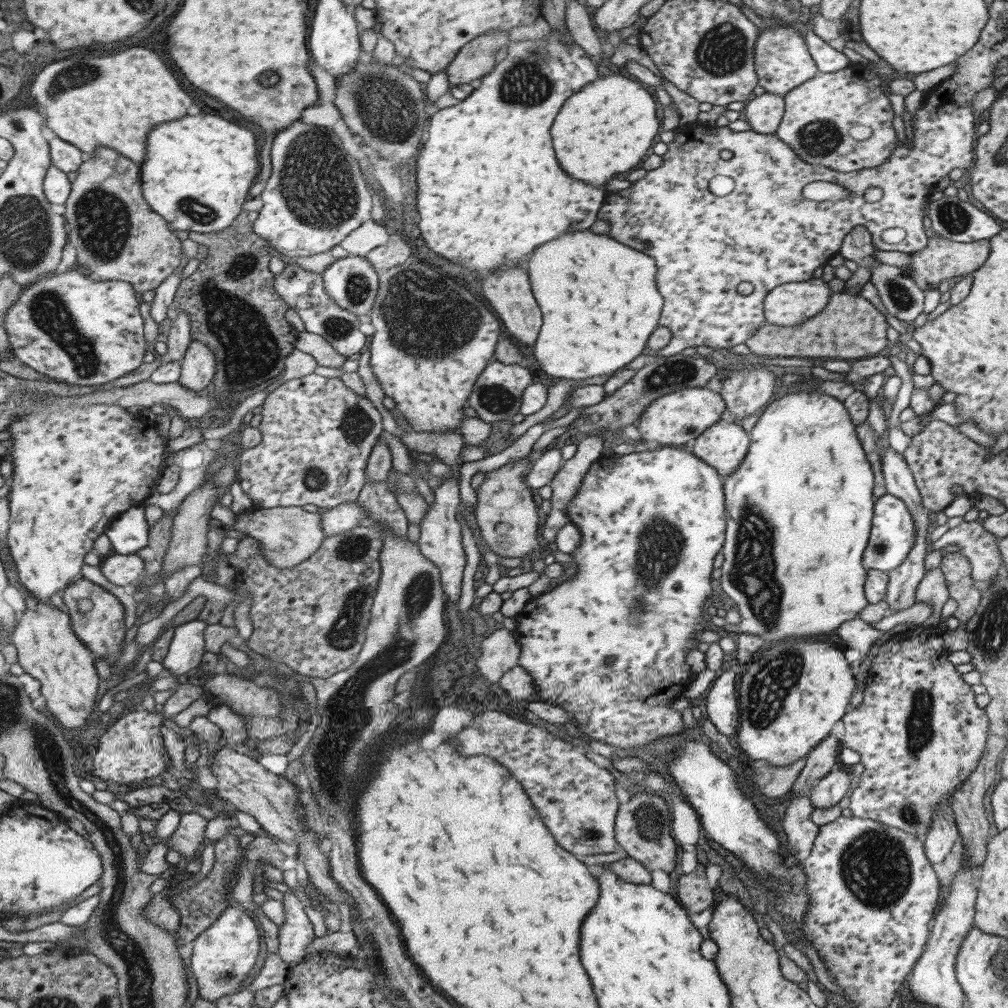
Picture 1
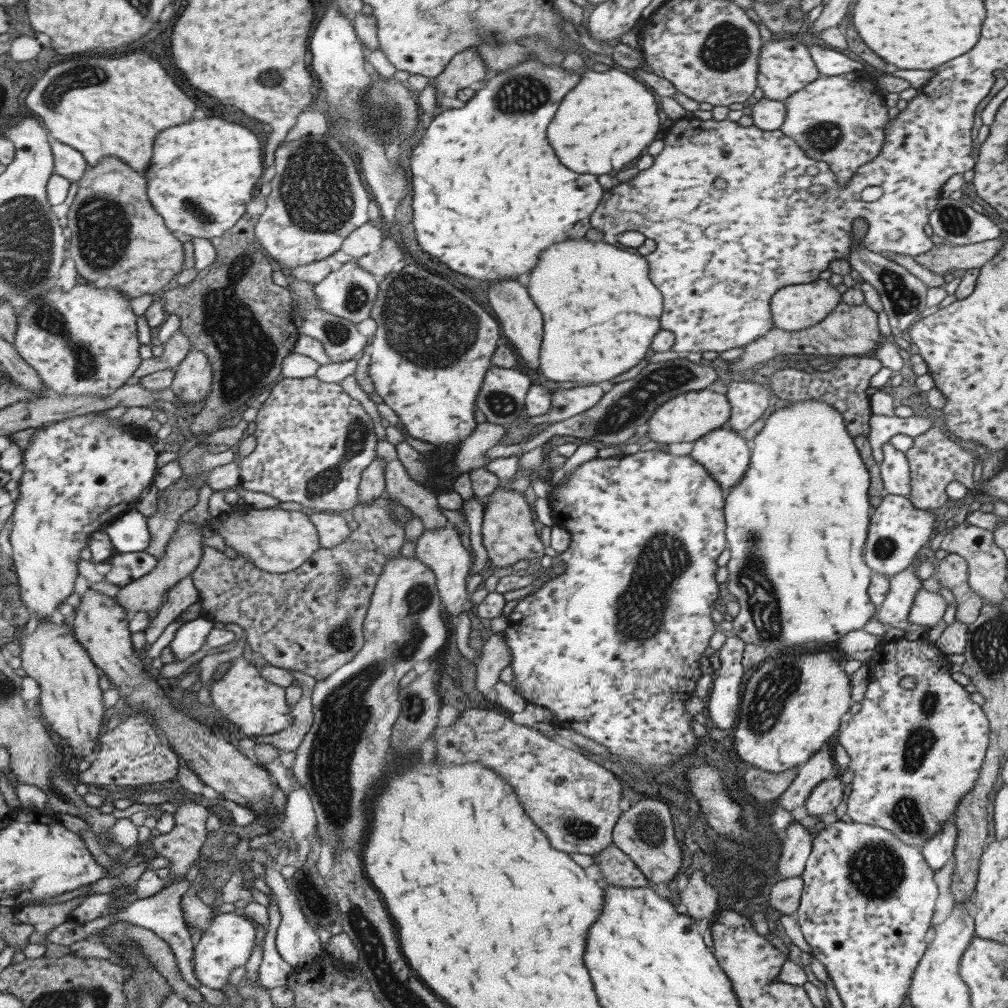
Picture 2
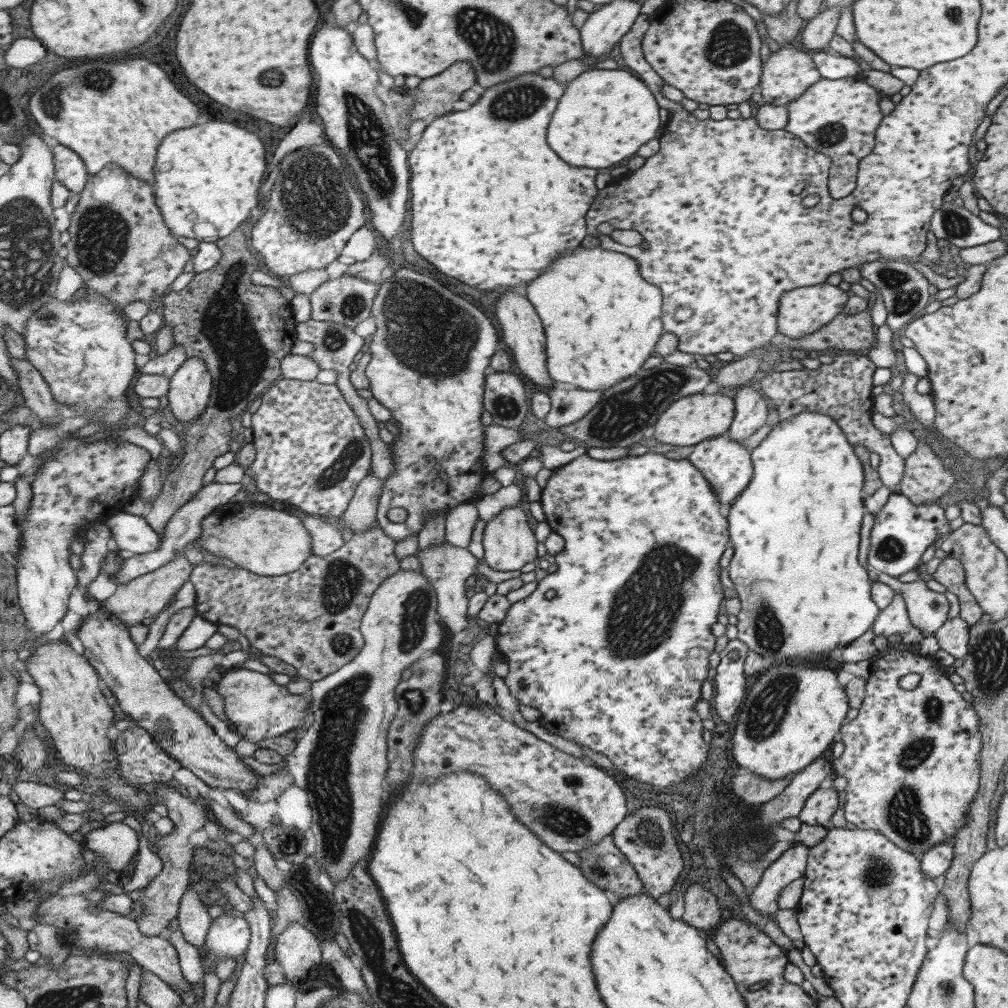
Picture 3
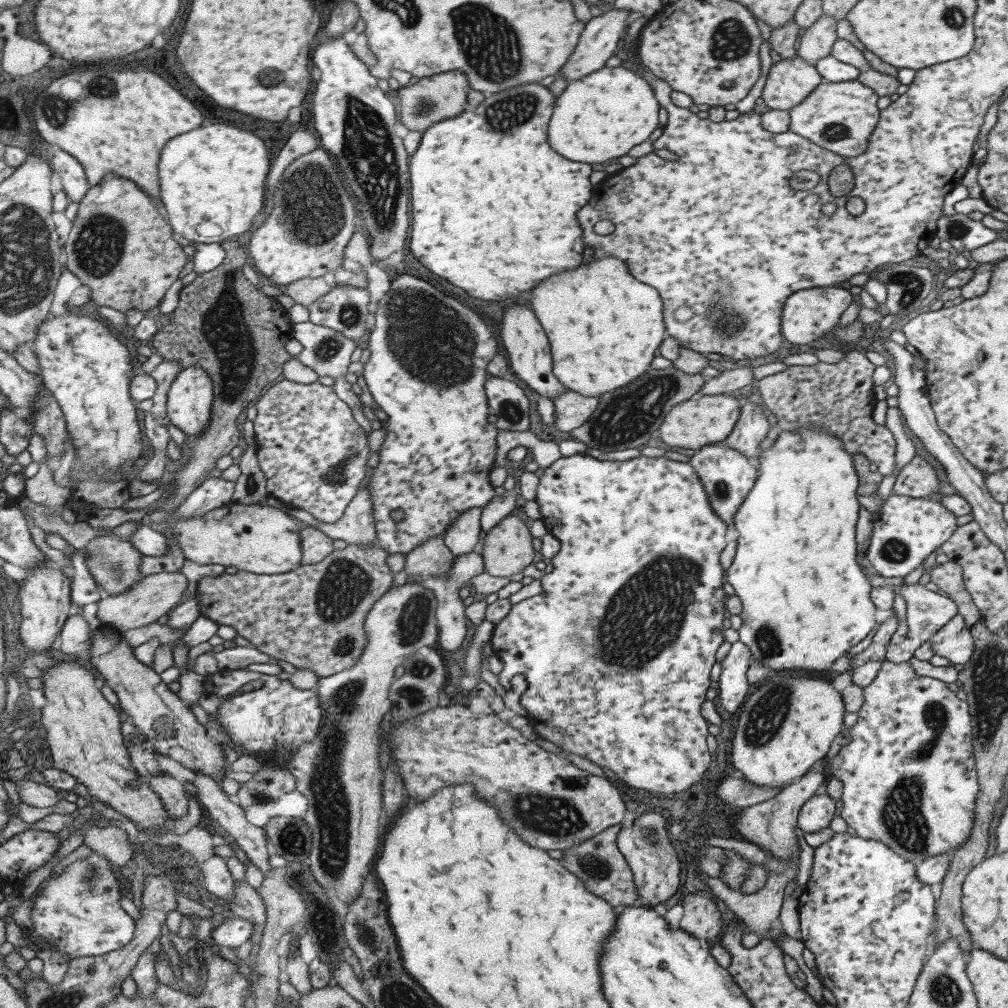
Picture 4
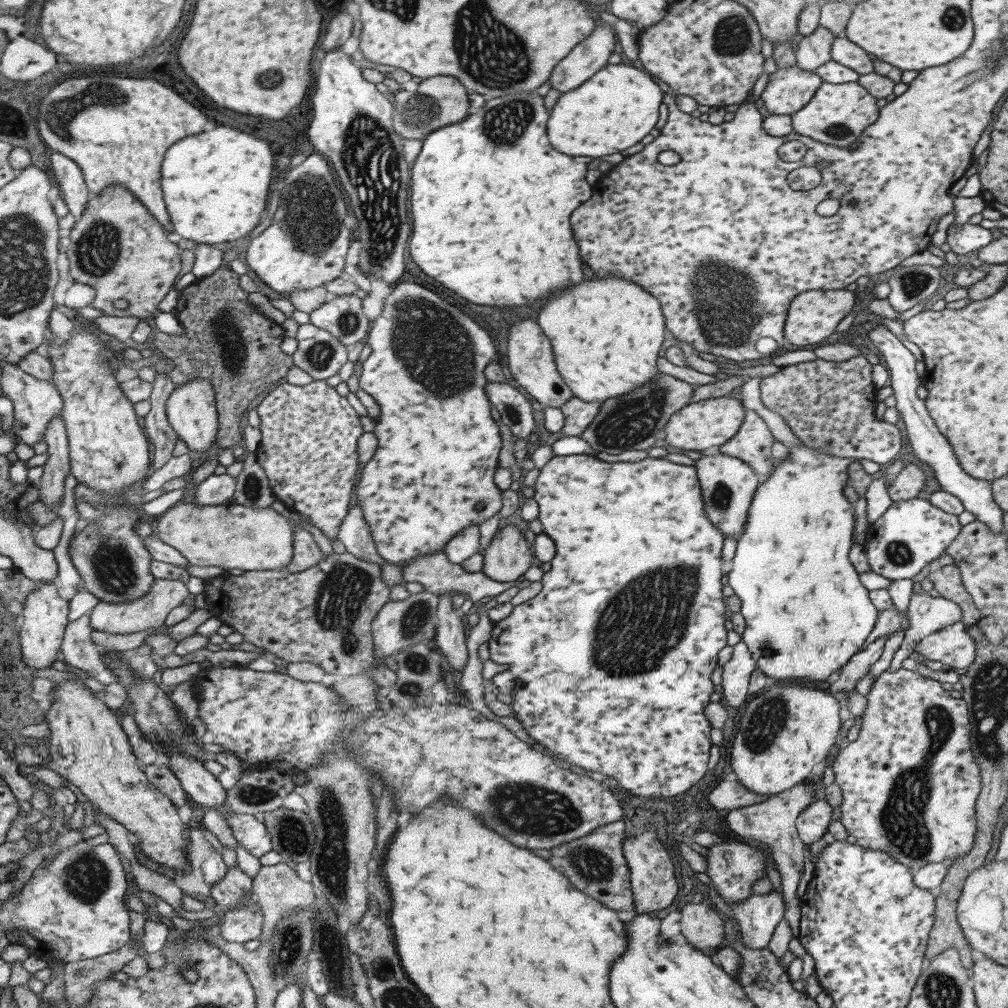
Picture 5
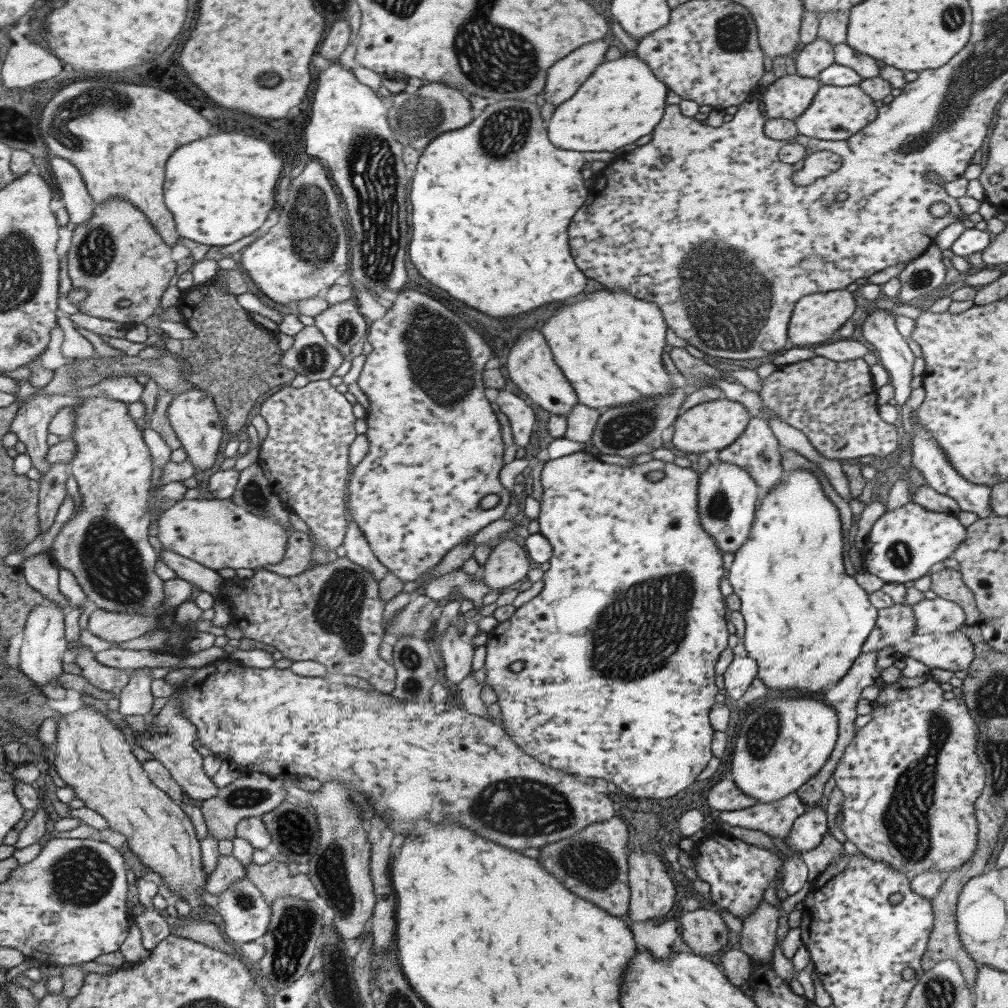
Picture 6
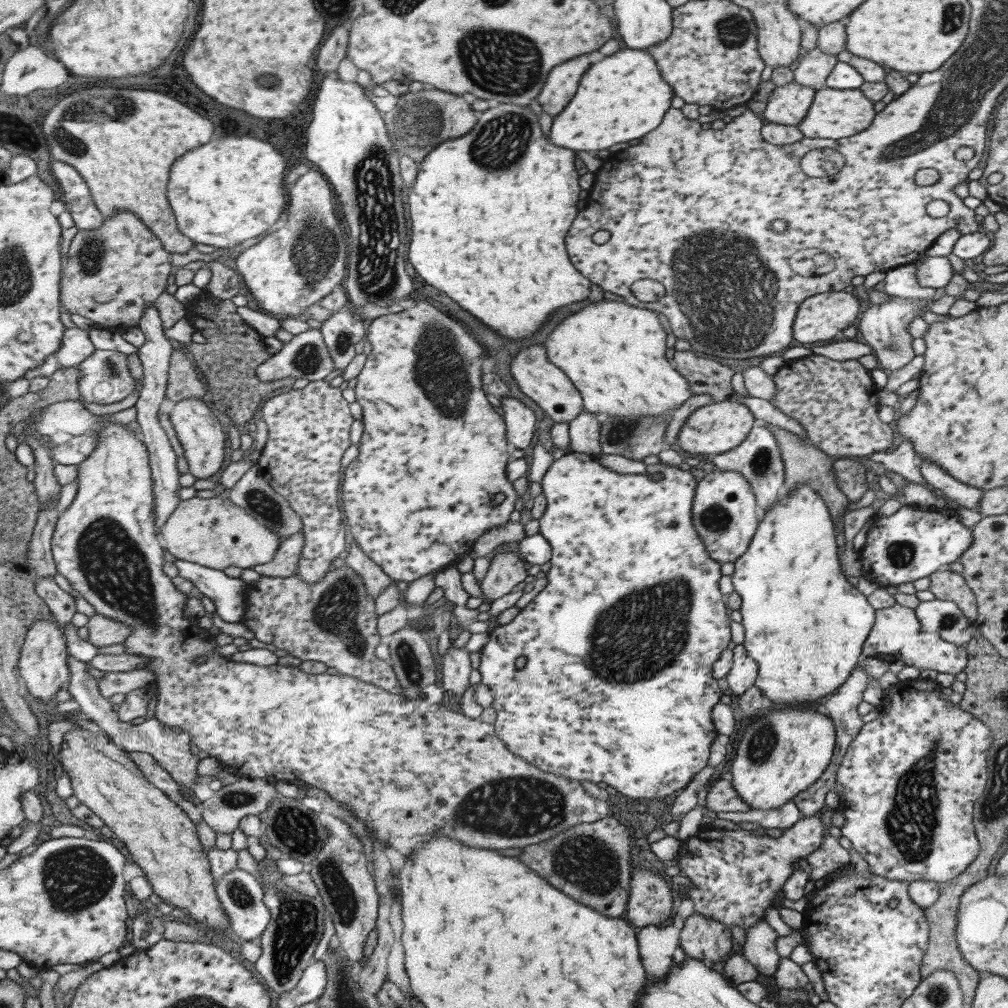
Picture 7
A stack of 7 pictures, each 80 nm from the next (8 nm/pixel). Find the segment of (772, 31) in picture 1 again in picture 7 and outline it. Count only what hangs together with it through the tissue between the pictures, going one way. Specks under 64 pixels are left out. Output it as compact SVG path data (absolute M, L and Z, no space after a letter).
M792 80L777 86L767 97L763 118L767 123L797 127L807 115L814 94L811 86L799 86Z

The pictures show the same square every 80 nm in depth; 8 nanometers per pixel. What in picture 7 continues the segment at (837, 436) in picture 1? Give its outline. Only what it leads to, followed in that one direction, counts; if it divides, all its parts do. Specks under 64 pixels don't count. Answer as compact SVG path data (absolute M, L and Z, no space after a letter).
M798 484L798 488L789 492L764 513L759 513L749 546L733 562L730 576L733 592L741 600L738 609L744 630L741 644L747 656L758 666L754 685L777 708L815 706L819 698L834 694L842 685L861 658L863 642L874 623L875 610L866 596L879 589L875 581L864 574L857 578L857 587L854 588L839 570L837 555L840 550L833 535L834 525L819 495L804 484Z

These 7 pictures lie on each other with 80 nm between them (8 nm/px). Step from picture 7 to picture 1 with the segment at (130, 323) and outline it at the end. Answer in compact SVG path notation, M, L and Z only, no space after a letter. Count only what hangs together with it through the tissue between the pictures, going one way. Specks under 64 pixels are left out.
M101 147L94 156L87 157L77 171L65 206L71 244L77 248L79 264L87 268L95 280L122 280L132 284L136 292L155 291L183 262L181 240L169 230L165 217L155 212L143 194L141 166L111 148Z

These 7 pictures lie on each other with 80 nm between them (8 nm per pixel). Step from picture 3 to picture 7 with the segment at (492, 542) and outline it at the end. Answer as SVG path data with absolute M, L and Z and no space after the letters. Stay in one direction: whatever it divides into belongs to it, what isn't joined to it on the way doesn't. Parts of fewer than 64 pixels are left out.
M500 551L495 553L479 584L485 599L495 601L528 579L524 560L516 552Z

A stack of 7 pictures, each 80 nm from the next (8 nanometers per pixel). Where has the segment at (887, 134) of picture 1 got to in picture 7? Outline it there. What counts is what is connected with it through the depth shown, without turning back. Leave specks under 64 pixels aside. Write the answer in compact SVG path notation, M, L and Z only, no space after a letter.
M821 87L815 91L807 115L796 128L803 137L809 139L838 140L851 137L871 125L875 116L873 105L858 88L835 90L834 88Z

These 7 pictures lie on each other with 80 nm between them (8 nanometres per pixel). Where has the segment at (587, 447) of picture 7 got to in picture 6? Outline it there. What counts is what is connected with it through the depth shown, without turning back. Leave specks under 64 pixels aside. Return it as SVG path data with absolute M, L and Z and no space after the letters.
M576 402L566 414L566 429L564 437L573 442L591 445L590 436L596 425L600 412Z

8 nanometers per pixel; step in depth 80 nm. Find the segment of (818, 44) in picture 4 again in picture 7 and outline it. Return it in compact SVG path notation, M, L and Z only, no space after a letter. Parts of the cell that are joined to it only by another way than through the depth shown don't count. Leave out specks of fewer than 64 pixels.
M815 46L795 66L792 81L799 86L811 86L813 91L817 91L824 87L825 79L837 61L835 56Z

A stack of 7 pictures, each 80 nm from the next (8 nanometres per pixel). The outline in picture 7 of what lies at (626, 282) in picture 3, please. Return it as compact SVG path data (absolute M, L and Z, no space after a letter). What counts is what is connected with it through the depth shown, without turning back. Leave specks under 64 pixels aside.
M603 298L567 316L559 324L559 328L553 328L547 334L546 357L578 390L584 410L599 418L641 418L666 414L668 410L672 412L679 408L690 398L692 392L686 379L679 372L675 372L665 359L665 335L654 310Z

